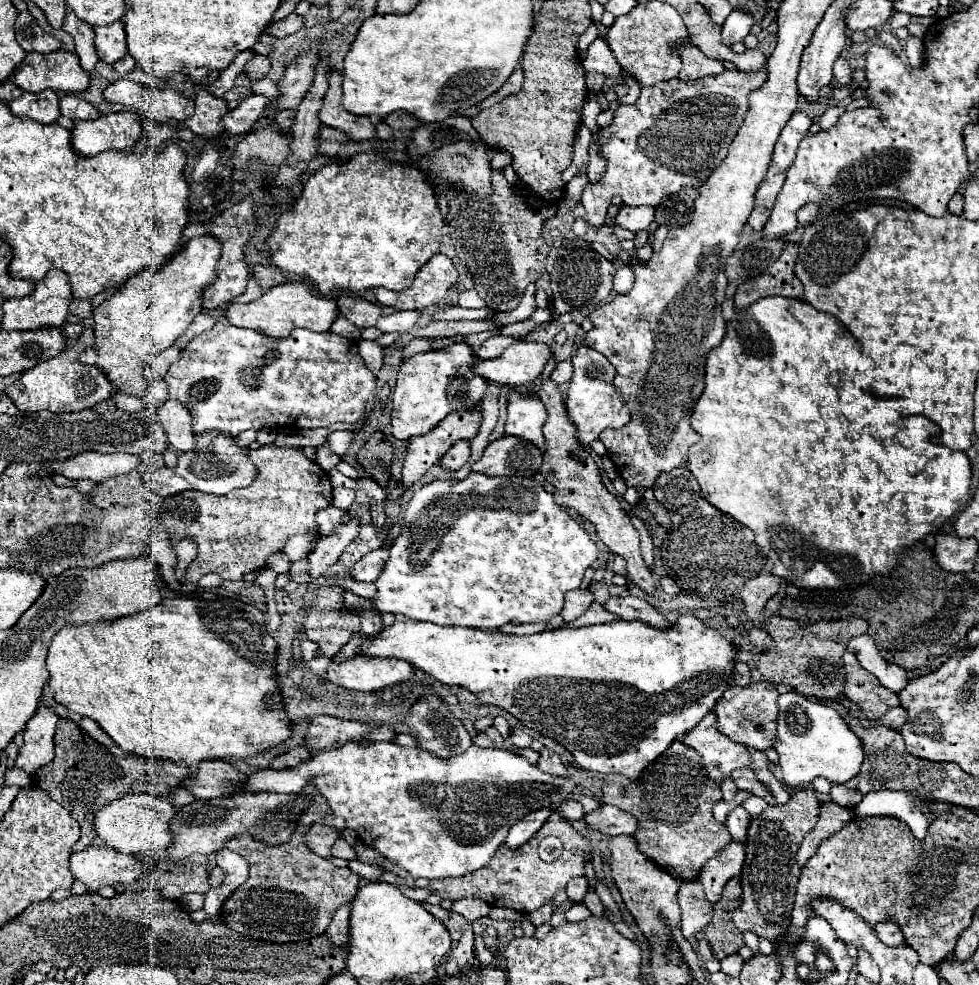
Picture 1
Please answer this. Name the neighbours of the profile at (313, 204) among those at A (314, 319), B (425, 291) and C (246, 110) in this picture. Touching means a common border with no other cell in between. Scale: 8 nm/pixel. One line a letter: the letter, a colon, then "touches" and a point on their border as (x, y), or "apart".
A: touches (316, 291)
B: touches (412, 280)
C: apart

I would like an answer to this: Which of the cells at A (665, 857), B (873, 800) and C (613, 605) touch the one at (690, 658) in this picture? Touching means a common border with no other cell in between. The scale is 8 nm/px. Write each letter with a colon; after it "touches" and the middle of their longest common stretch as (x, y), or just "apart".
A: touches (656, 758)
B: apart
C: touches (645, 623)

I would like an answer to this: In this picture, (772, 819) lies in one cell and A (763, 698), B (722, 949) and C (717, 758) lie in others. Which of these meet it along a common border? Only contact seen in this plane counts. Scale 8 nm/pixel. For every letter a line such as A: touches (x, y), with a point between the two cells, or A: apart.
A: apart
B: touches (737, 907)
C: apart

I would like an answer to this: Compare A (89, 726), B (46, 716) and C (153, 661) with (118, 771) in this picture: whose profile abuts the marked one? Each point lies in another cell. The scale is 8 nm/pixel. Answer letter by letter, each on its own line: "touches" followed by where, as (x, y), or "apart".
A: touches (100, 743)
B: touches (53, 749)
C: touches (161, 759)

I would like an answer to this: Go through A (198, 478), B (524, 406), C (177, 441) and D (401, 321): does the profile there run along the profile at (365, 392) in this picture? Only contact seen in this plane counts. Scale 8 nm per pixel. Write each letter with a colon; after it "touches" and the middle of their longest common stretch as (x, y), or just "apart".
A: touches (217, 430)
B: apart
C: touches (189, 412)
D: apart

